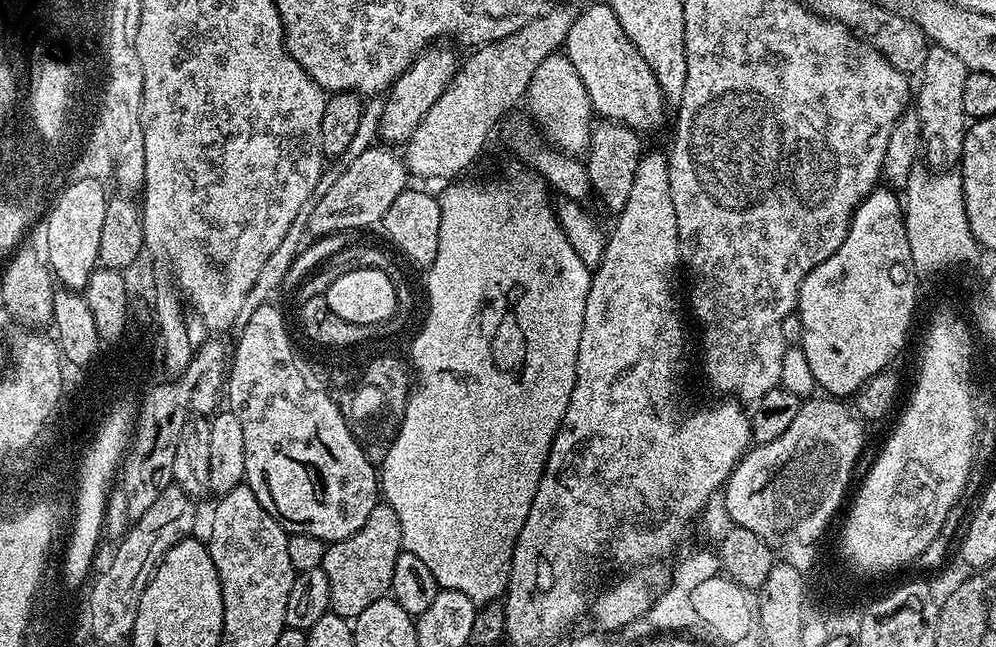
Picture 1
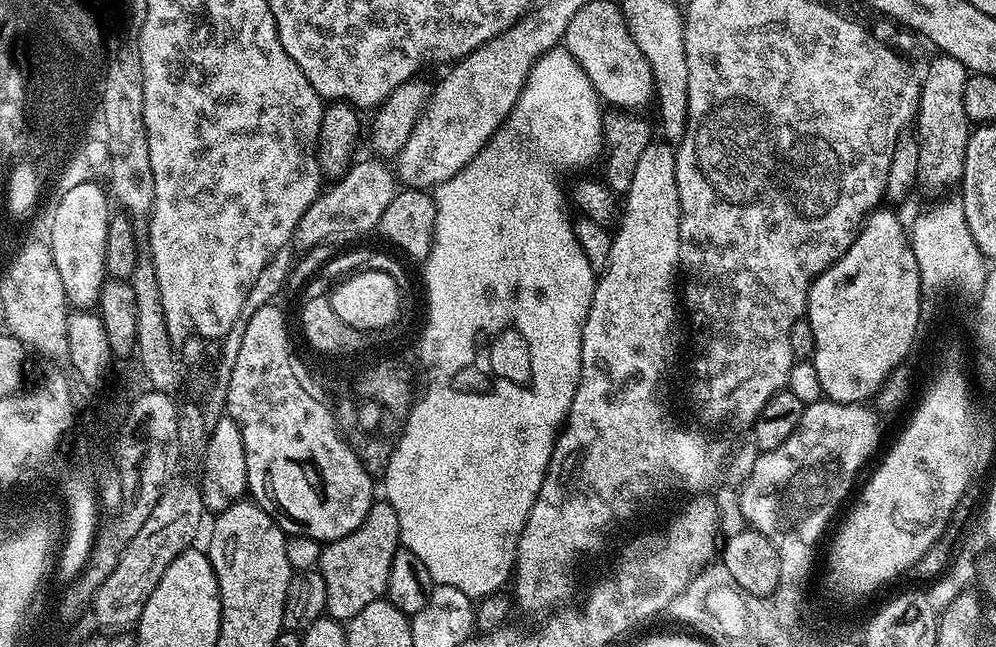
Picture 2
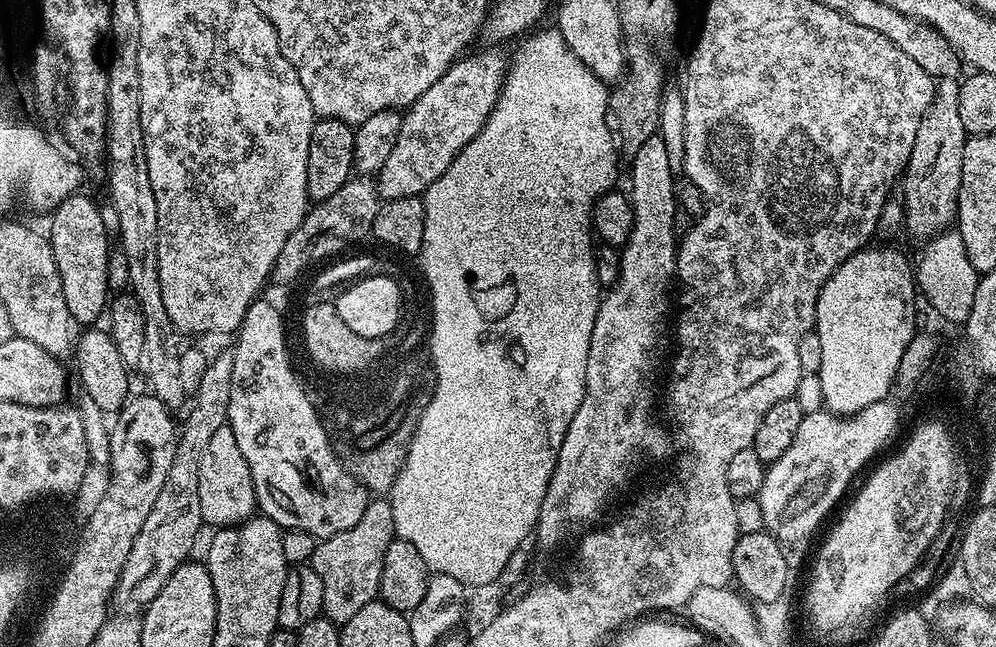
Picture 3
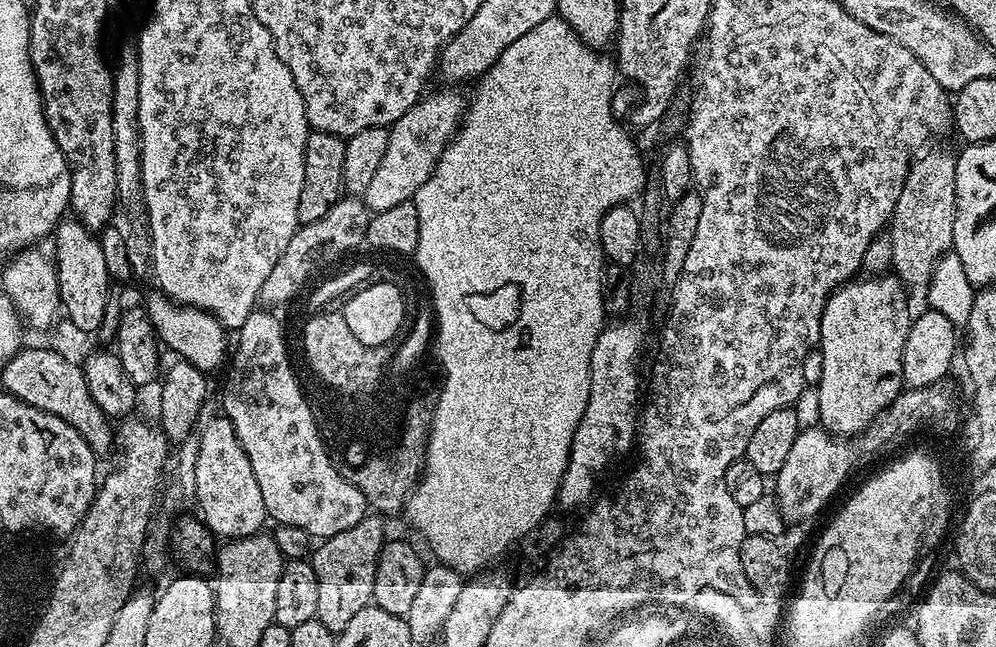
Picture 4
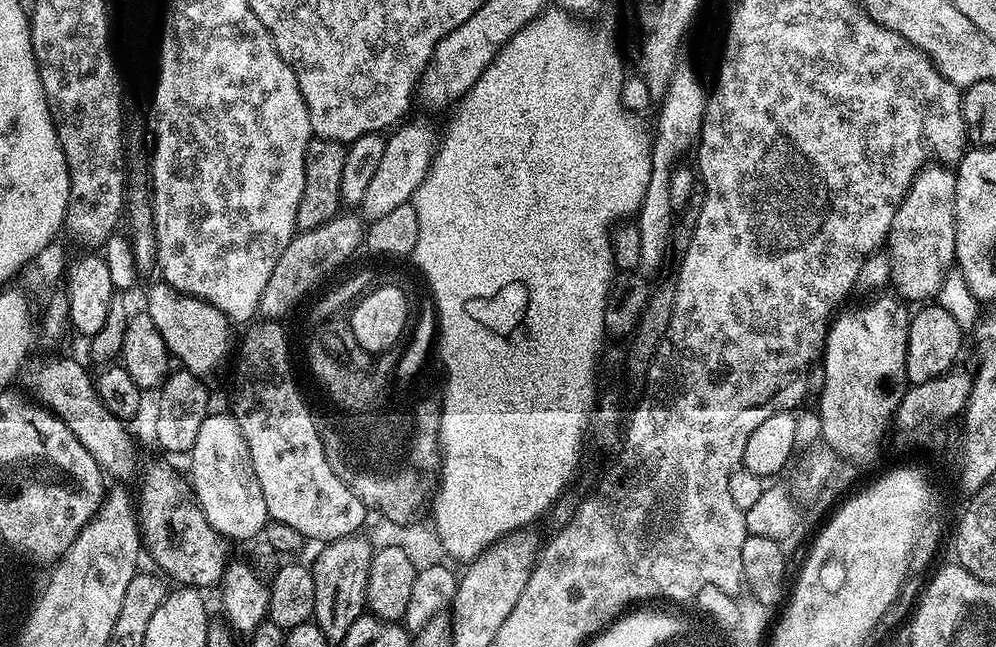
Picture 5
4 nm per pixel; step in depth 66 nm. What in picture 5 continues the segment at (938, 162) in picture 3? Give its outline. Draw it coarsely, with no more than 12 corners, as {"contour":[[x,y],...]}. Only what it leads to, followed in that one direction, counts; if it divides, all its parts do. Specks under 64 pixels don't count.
{"contour":[[926,166],[886,241],[901,301],[939,294],[956,259],[956,174]]}

